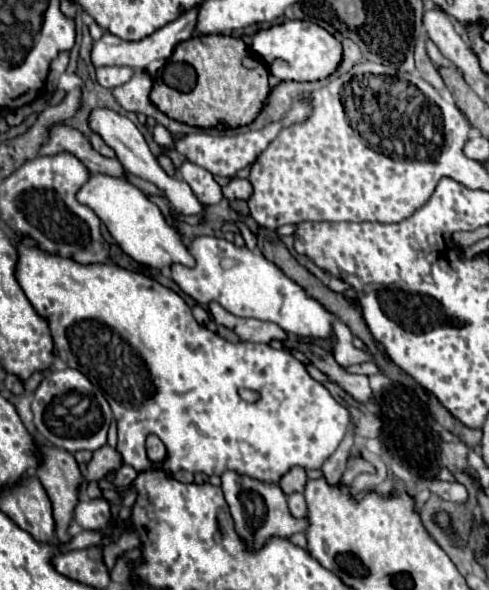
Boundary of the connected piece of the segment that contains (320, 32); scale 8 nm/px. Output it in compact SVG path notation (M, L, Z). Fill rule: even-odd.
M286 20L268 30L260 30L254 36L250 48L266 62L270 74L280 80L318 82L332 76L342 62L342 44L322 26L302 20Z

